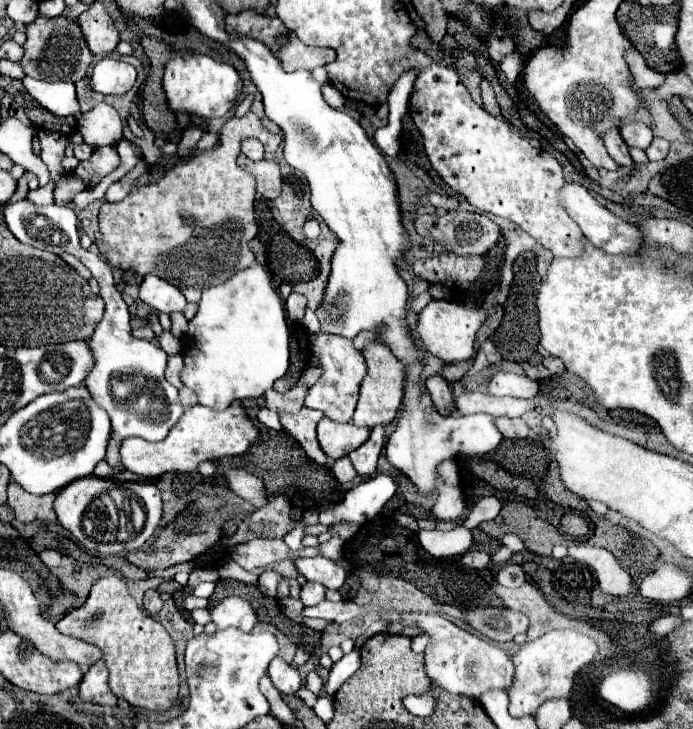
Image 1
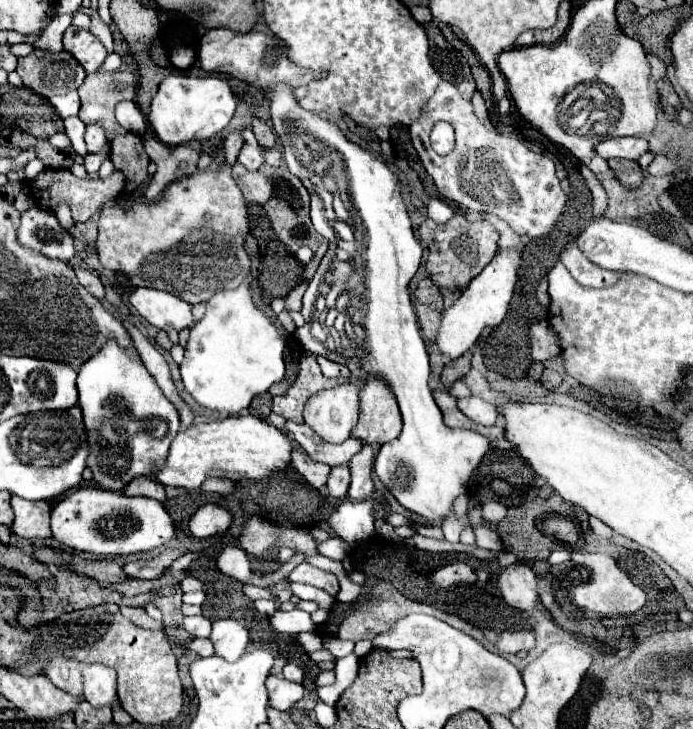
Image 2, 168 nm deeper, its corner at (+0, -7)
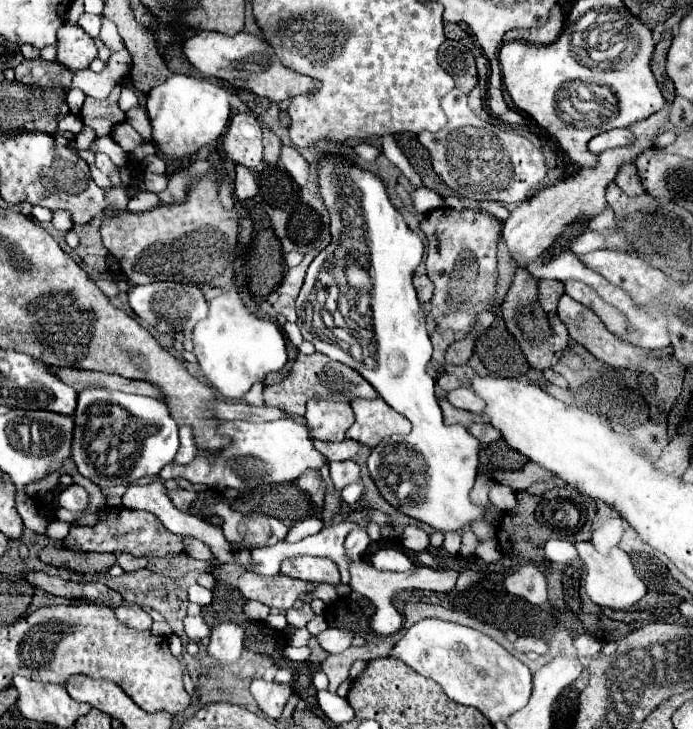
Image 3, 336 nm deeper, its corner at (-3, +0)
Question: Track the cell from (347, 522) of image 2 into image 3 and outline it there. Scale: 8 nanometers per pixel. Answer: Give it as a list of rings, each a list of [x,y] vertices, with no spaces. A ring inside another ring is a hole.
[[[353,529],[345,539],[345,555],[347,555],[347,559],[349,561],[361,559],[361,555],[367,549],[367,545],[369,545],[367,531],[365,529]]]

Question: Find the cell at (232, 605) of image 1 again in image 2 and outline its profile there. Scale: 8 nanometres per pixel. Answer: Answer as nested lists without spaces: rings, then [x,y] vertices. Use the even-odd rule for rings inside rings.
[[[222,618],[212,622],[212,634],[210,640],[214,644],[214,650],[218,656],[222,656],[224,660],[238,660],[248,642],[250,642],[250,632],[248,628],[236,620],[236,618]]]

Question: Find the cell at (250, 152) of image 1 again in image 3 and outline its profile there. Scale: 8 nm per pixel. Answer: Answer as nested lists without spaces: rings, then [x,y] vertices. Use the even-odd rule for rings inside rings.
[[[251,113],[233,115],[223,137],[223,151],[235,165],[257,167],[263,161],[261,123]]]

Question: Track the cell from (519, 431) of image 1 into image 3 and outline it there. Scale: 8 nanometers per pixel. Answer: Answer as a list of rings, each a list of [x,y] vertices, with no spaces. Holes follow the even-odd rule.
[[[479,423],[479,425],[469,425],[467,431],[479,441],[479,443],[493,443],[497,439],[501,439],[501,433],[489,425],[489,423]]]

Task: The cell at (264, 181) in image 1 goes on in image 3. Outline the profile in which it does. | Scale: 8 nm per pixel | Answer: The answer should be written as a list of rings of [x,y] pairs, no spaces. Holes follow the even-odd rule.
[[[237,165],[237,177],[235,177],[235,195],[239,199],[249,199],[249,197],[255,197],[257,195],[257,181],[253,177],[253,173],[243,167],[243,165]]]

